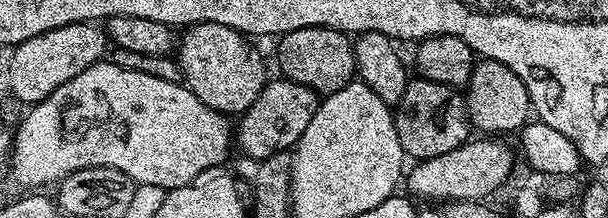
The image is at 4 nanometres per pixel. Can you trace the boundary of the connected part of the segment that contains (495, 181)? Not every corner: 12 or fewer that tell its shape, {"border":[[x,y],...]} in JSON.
{"border":[[494,136],[421,159],[417,199],[483,201],[513,175],[515,151]]}

